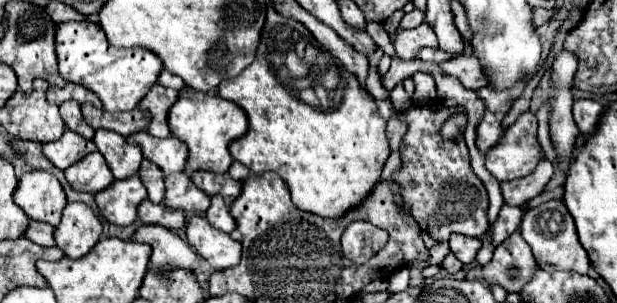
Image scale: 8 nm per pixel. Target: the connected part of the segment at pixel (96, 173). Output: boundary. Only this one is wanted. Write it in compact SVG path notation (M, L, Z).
M98 150L86 154L80 162L72 164L64 172L64 176L74 190L90 192L90 194L98 194L100 190L104 190L114 182L114 176L106 166L104 156Z

